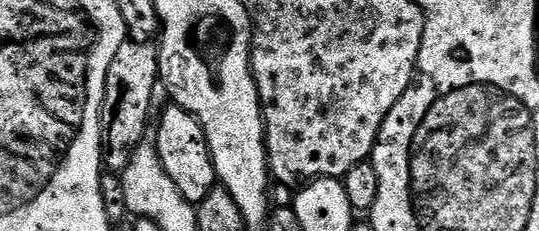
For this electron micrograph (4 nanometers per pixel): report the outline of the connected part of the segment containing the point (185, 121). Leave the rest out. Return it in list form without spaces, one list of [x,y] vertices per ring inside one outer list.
[[[176,105],[166,106],[165,109],[161,120],[158,123],[156,120],[155,123],[155,131],[157,127],[155,146],[159,153],[159,161],[163,169],[167,169],[167,177],[175,181],[175,189],[179,189],[181,196],[189,203],[199,204],[219,183],[211,149],[207,145],[207,137],[203,133],[201,123],[190,111]]]

